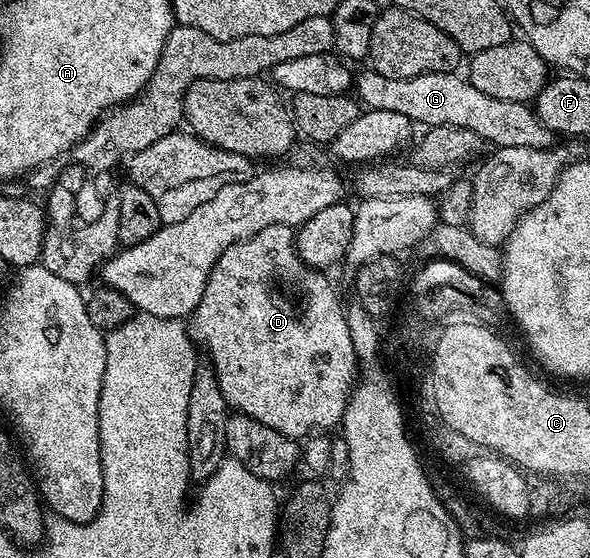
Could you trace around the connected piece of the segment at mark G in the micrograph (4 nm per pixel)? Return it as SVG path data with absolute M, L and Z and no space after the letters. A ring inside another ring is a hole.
M365 68L354 78L354 94L369 110L382 112L398 112L398 116L406 116L413 124L421 127L457 126L470 128L485 143L499 148L542 148L553 145L554 135L546 124L536 115L529 103L514 100L494 100L494 96L486 96L479 88L468 81L467 77L453 72L430 72L413 78L395 78L382 76L376 70Z

